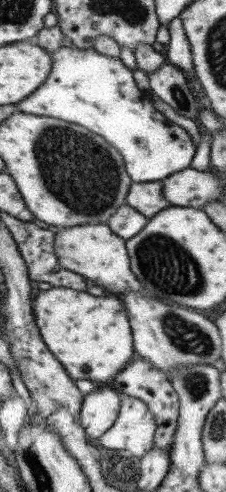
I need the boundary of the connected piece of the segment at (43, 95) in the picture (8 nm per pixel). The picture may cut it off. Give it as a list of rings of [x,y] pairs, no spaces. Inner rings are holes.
[[[74,44],[72,47],[63,46],[51,52],[51,55],[53,70],[50,71],[49,77],[35,90],[34,94],[30,94],[30,98],[16,104],[19,110],[26,114],[73,122],[102,135],[122,153],[133,182],[158,182],[192,166],[193,158],[197,153],[194,137],[186,132],[186,128],[174,124],[154,108],[151,96],[138,88],[134,80],[134,71],[128,68],[119,57],[108,56],[97,48],[83,49]]]

